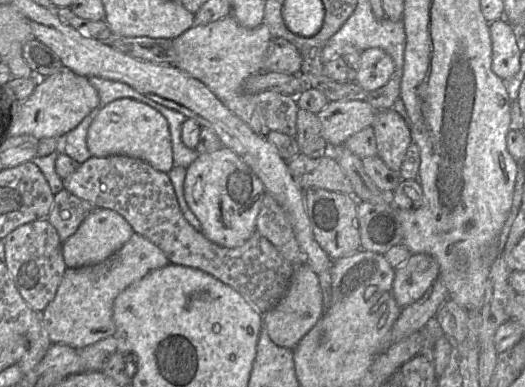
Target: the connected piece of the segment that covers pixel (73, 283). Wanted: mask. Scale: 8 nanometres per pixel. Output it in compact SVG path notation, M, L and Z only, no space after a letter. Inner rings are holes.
M134 232L130 239L106 260L79 268L67 268L54 299L42 312L42 323L52 344L84 348L113 336L115 298L128 286L152 270L170 263L164 252L144 236Z

